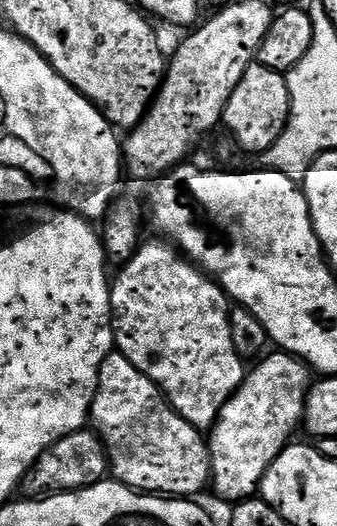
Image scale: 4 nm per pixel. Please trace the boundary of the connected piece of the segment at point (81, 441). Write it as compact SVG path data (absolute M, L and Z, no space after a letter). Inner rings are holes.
M82 429L55 441L34 462L19 488L25 499L44 499L51 495L63 495L67 491L82 491L97 483L106 482L110 474L109 457L105 454L105 442L92 429Z

